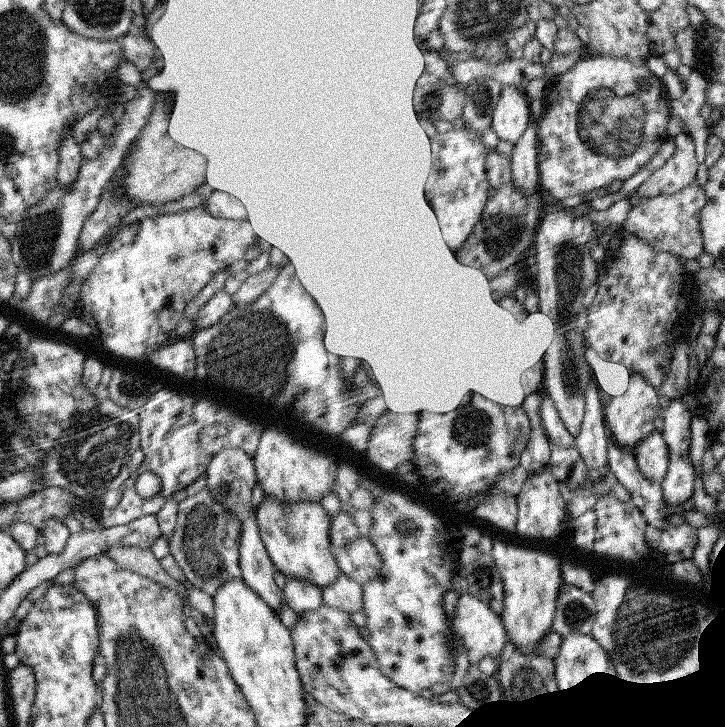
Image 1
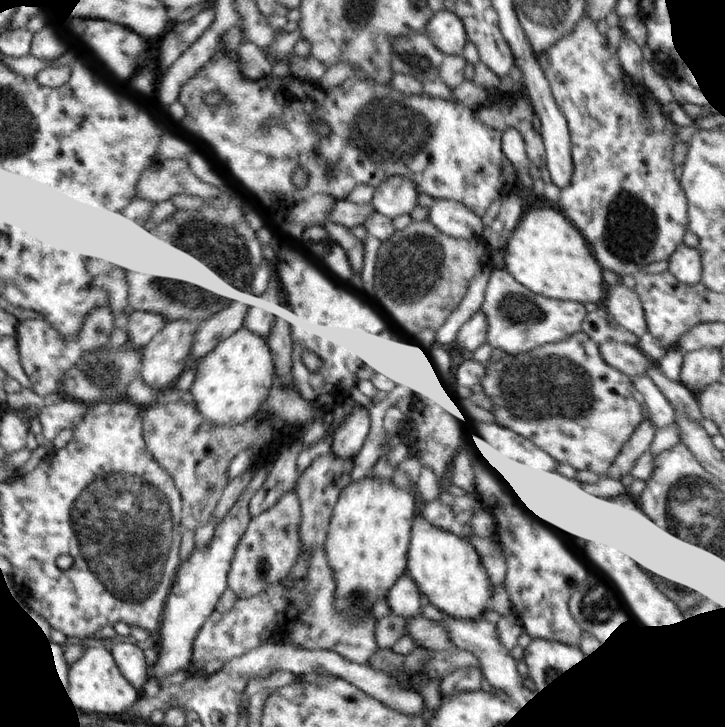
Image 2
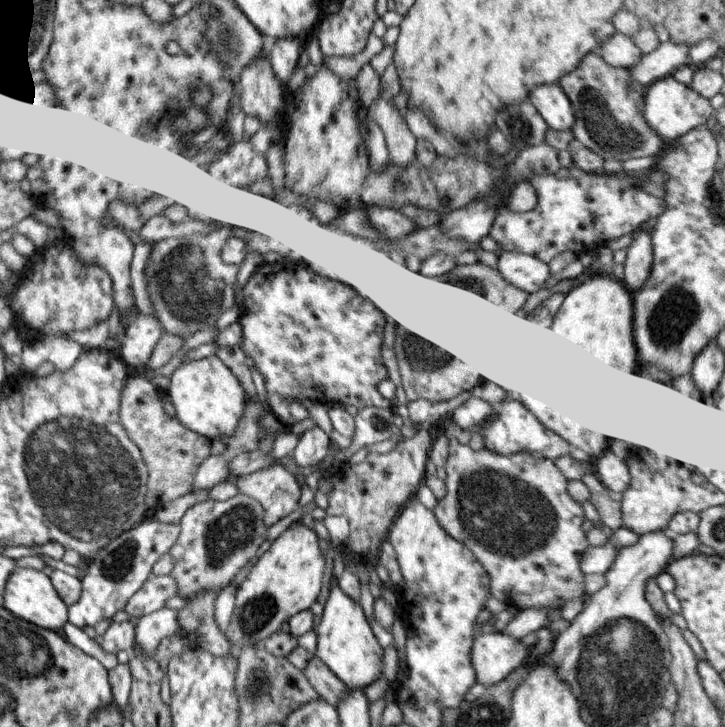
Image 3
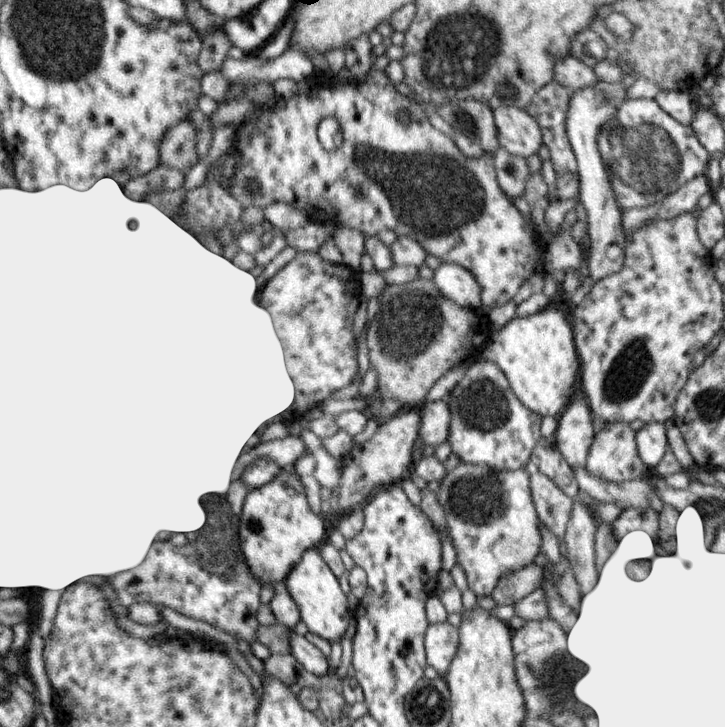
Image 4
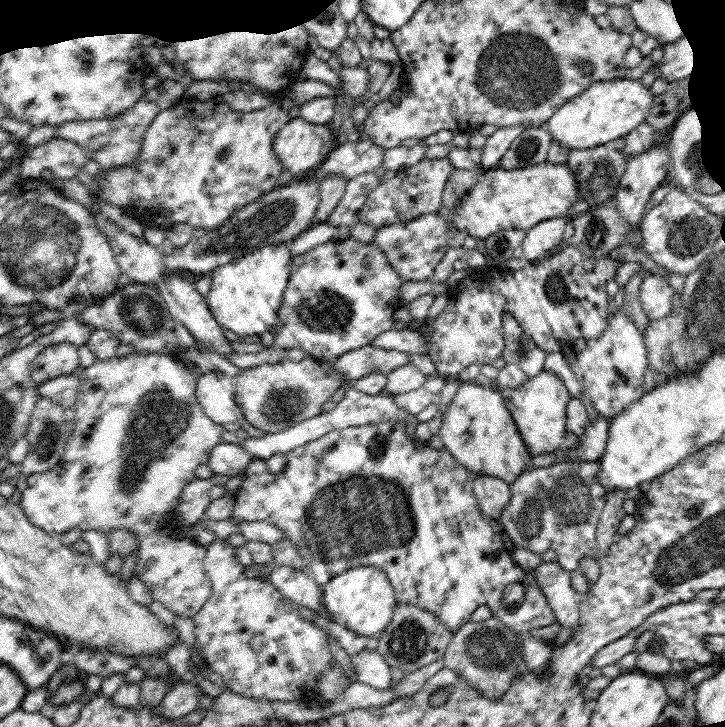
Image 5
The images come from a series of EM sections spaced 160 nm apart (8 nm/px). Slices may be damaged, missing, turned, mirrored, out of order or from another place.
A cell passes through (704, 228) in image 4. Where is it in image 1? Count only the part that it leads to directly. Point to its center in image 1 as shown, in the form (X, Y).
(678, 174)

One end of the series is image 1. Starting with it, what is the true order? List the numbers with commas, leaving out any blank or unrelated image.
1, 5, 4, 2, 3

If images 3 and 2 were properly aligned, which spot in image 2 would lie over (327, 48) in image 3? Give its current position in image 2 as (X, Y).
(204, 88)

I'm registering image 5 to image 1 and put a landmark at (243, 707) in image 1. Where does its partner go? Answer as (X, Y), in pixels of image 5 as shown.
(689, 465)

